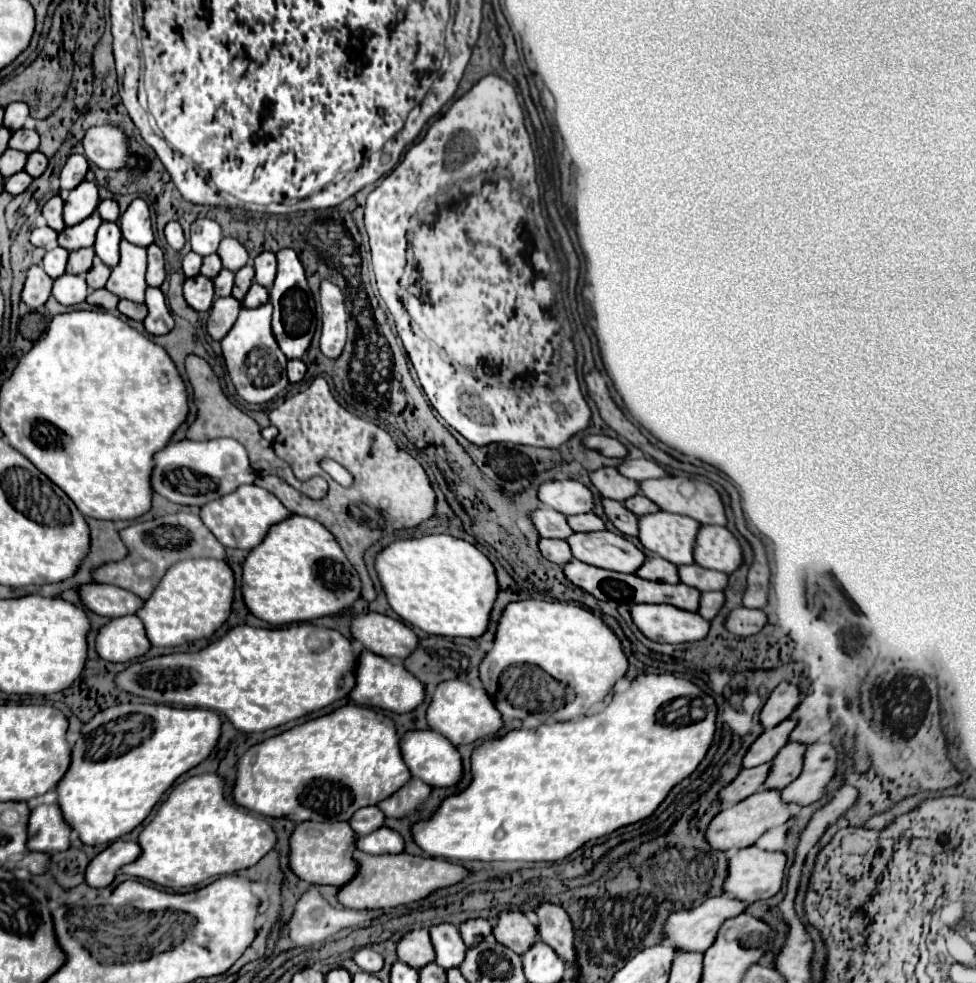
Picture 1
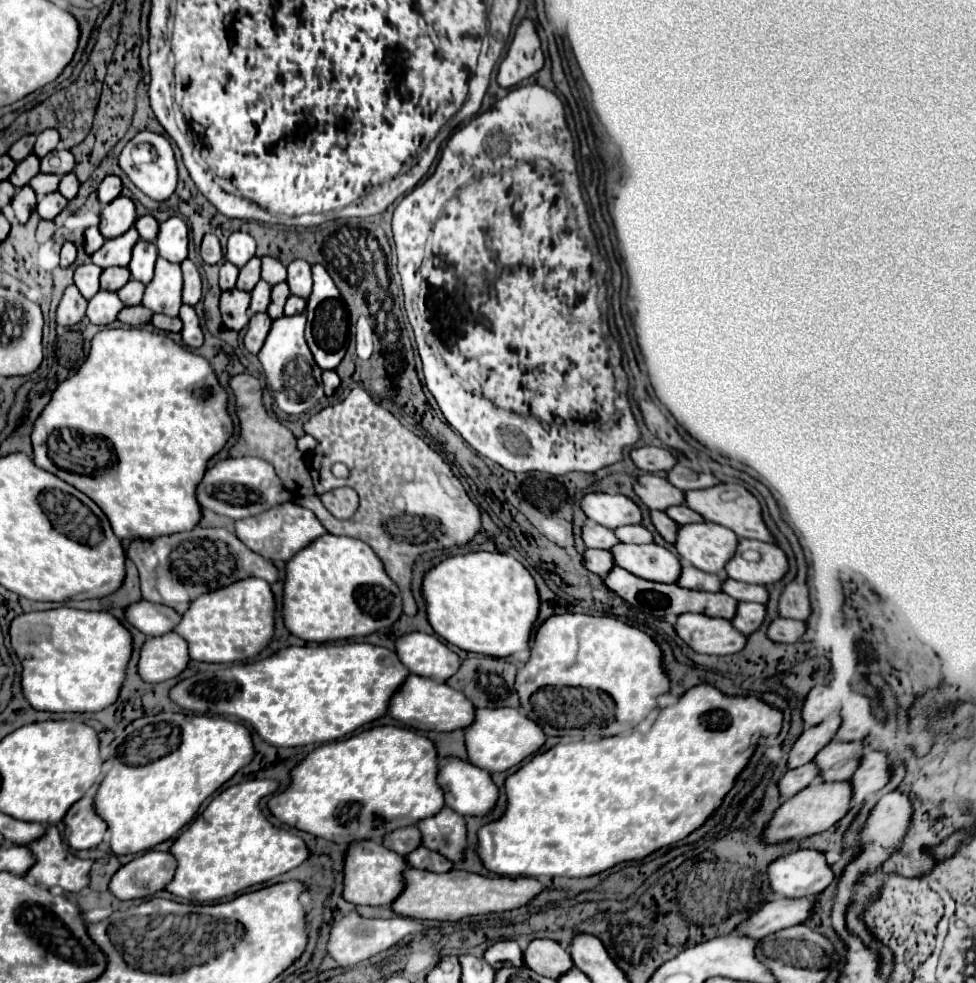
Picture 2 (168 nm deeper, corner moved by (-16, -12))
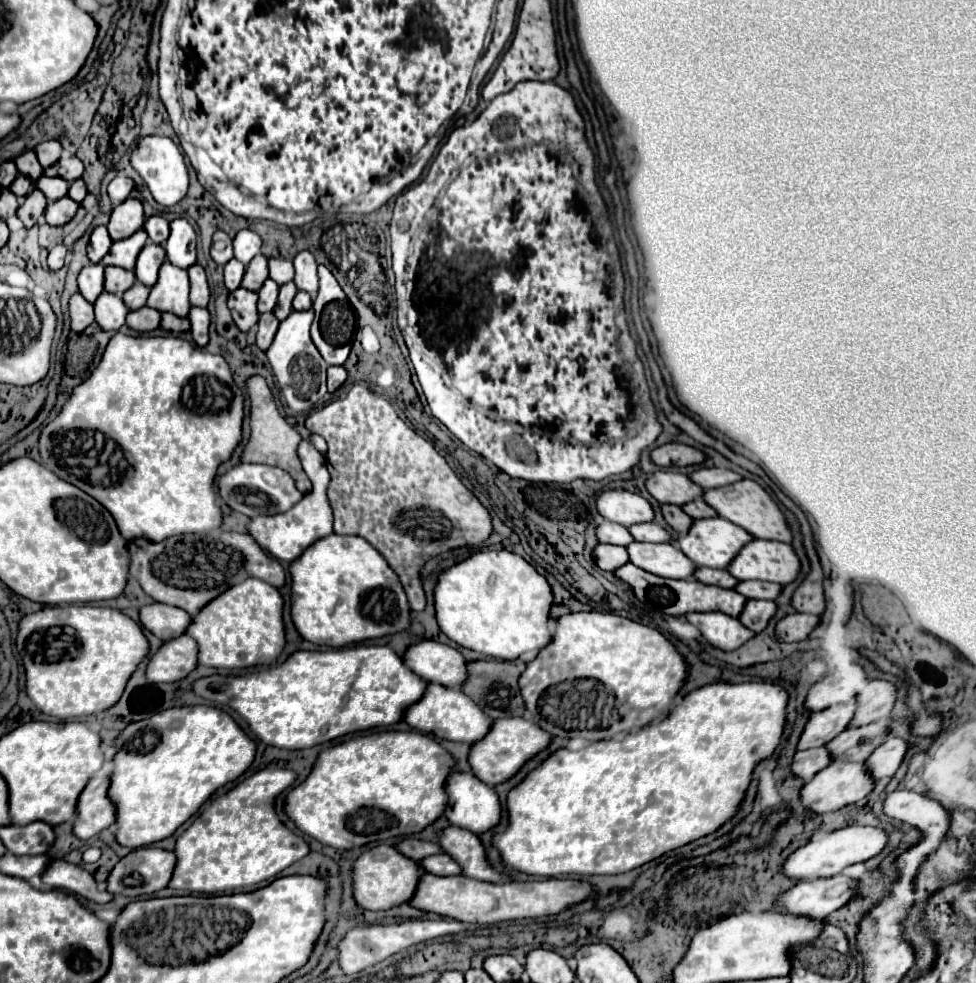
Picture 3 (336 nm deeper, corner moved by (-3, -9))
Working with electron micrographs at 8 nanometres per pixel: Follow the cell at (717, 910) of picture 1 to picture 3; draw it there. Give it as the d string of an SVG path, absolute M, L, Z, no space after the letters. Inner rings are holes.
M847 874L801 880L789 892L779 896L779 904L789 912L807 912L809 916L825 918L855 898L857 886L859 880Z

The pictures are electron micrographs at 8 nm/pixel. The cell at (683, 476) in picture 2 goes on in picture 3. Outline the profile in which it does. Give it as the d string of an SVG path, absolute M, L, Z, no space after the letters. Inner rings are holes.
M699 468L693 474L689 474L691 480L695 480L697 484L701 484L701 488L709 490L709 488L719 488L719 486L727 486L733 482L743 480L739 474L735 474L733 470L723 470L723 468Z

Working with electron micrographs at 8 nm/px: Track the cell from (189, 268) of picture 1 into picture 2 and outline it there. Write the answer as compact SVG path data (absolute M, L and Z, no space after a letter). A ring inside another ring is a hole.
M226 261L226 263L220 267L220 273L218 273L218 285L220 285L220 289L222 289L222 291L232 289L234 283L236 283L236 275L238 275L238 267L234 267L232 263Z

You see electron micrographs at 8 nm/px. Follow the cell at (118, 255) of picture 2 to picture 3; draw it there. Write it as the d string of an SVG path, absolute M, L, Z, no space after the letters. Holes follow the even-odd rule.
M143 230L135 232L135 236L131 236L131 240L113 242L111 252L103 258L103 264L107 264L107 266L121 266L121 268L133 270L135 262L137 262L137 256L147 246L147 242L149 242L149 236Z

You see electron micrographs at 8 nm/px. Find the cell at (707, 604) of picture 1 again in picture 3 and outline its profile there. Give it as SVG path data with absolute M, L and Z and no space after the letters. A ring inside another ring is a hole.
M749 600L745 604L743 616L739 616L739 620L743 624L747 624L747 628L751 628L753 632L763 632L767 628L767 624L771 622L771 618L773 618L775 612L777 612L777 604L775 602Z

